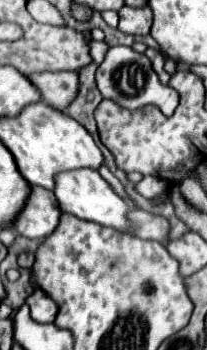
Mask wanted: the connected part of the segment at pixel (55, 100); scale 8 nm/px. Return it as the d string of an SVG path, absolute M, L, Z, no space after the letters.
M49 71L29 75L29 79L41 91L43 101L57 111L65 111L79 91L79 71Z

